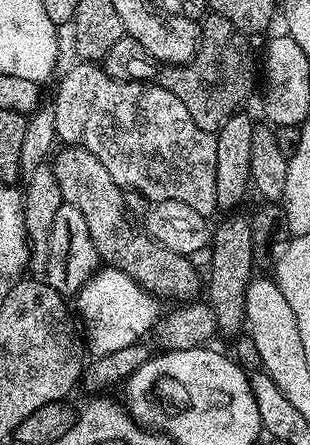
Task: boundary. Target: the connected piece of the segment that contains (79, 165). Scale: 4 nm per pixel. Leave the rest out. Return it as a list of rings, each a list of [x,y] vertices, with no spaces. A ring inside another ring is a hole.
[[[69,145],[60,148],[54,154],[51,170],[53,175],[57,175],[57,187],[61,187],[64,202],[77,207],[77,211],[81,211],[81,216],[85,218],[85,224],[89,226],[89,235],[93,239],[93,247],[97,247],[100,262],[104,266],[121,270],[155,298],[168,297],[171,301],[179,301],[175,303],[187,303],[194,298],[191,296],[199,289],[199,273],[195,270],[194,260],[177,251],[169,251],[169,247],[154,241],[146,228],[141,227],[140,222],[139,225],[135,222],[138,220],[127,208],[124,190],[115,182],[113,175],[109,175],[109,171],[101,167],[101,159],[97,159],[97,155],[89,155],[89,151],[85,151],[80,145]]]

